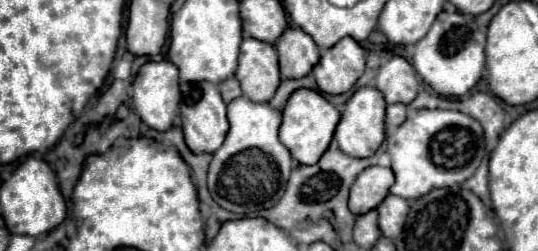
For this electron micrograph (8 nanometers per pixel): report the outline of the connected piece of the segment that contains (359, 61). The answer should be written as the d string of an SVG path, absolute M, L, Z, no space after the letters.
M344 37L334 47L326 49L322 53L320 61L314 67L314 77L316 77L316 83L318 83L320 91L330 93L330 95L340 95L340 93L350 91L354 87L354 83L362 77L364 65L366 65L366 51L352 37Z

